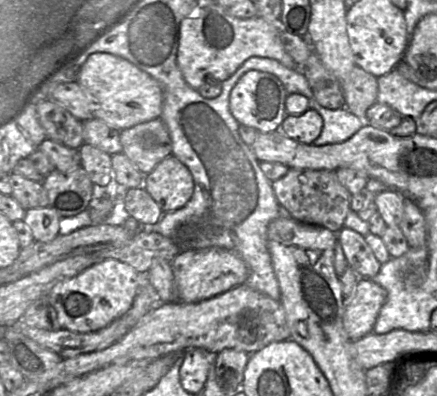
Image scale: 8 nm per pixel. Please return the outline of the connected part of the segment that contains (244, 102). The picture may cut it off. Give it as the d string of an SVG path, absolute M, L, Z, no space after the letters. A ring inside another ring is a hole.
M250 70L240 77L231 90L229 110L240 125L253 128L259 133L270 133L280 130L286 116L286 97L287 92L277 77L270 73Z

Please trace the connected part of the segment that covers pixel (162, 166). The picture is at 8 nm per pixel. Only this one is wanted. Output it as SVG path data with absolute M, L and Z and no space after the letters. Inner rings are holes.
M170 155L144 176L143 187L166 213L182 208L190 200L194 180L189 169Z

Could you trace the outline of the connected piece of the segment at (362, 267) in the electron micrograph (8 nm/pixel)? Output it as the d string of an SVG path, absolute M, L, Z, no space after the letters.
M343 227L337 233L337 240L342 247L348 266L360 278L371 279L379 273L382 264L376 259L365 237Z

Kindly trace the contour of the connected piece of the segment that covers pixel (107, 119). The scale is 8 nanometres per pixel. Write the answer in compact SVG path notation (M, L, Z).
M109 54L91 56L77 82L93 102L94 118L118 131L160 118L163 92L158 81L129 61Z

